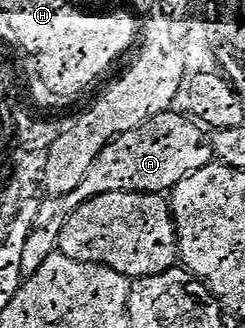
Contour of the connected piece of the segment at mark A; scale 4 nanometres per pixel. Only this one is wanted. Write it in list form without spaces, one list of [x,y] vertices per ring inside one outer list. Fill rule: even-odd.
[[[171,109],[165,114],[150,118],[142,126],[111,140],[88,169],[79,187],[74,192],[57,196],[53,200],[55,213],[59,217],[65,217],[75,207],[109,191],[166,193],[181,179],[187,179],[192,173],[215,162],[214,144],[205,135],[207,132],[189,114],[177,115],[176,111]]]

